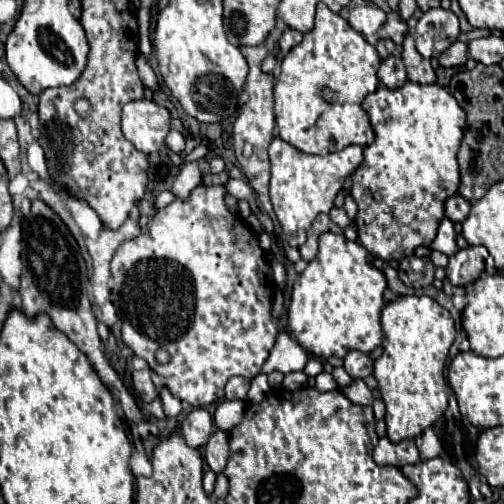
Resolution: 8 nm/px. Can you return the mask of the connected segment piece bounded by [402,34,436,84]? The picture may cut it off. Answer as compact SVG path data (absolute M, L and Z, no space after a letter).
M406 34L404 38L404 52L402 52L402 60L408 72L408 80L416 82L416 84L434 84L436 82L436 74L430 66L430 60L424 58L416 46L414 46L414 36Z

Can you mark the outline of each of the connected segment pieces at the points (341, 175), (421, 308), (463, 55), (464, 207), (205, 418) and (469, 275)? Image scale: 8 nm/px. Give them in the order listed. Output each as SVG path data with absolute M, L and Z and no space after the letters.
M274 138L270 148L270 164L272 164L272 178L270 178L270 198L282 232L290 246L300 248L306 242L306 232L312 220L320 212L330 212L334 206L336 194L342 190L344 180L352 174L360 162L364 160L360 146L346 146L340 152L332 152L326 156L312 156L292 148L282 138Z
M400 296L394 302L388 302L382 310L382 330L384 330L384 352L376 358L374 378L378 380L378 390L386 404L386 428L388 438L392 442L400 442L404 438L416 438L428 426L432 426L446 410L446 380L444 380L444 364L448 358L448 350L454 342L456 330L452 316L446 308L436 304L430 296Z
M454 42L446 52L440 54L438 62L440 66L448 68L448 66L464 66L468 60L468 46L464 42Z
M454 194L446 200L446 216L452 222L464 222L470 212L470 202L464 200L460 194Z
M204 408L192 410L182 422L182 434L188 446L202 448L212 434L212 416Z
M468 246L450 256L450 264L446 268L446 276L454 286L472 284L480 272L484 270L486 248L484 246Z

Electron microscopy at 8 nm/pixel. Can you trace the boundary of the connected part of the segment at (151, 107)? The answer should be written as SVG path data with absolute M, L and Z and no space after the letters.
M130 100L122 108L122 132L124 136L146 154L160 150L170 130L170 114L166 106L154 100Z

